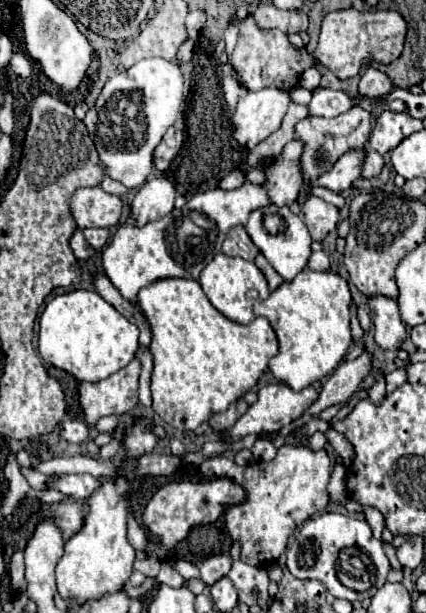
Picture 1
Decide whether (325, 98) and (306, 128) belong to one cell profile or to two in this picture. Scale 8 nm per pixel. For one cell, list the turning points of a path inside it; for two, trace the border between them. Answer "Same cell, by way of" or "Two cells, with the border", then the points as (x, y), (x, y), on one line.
Two cells, with the border (309, 116), (333, 118), (341, 115), (341, 113), (346, 113), (349, 109), (352, 109), (352, 106), (358, 104)

